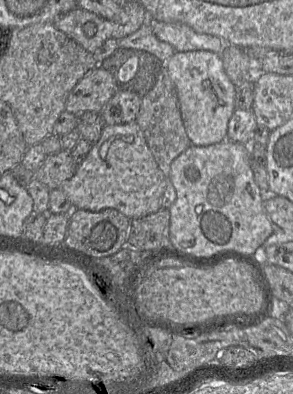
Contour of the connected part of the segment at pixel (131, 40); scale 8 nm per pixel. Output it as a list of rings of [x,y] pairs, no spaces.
[[[150,21],[145,22],[134,33],[117,40],[119,48],[145,51],[156,56],[162,62],[167,62],[175,53],[174,48],[170,44],[156,37],[151,28]]]

